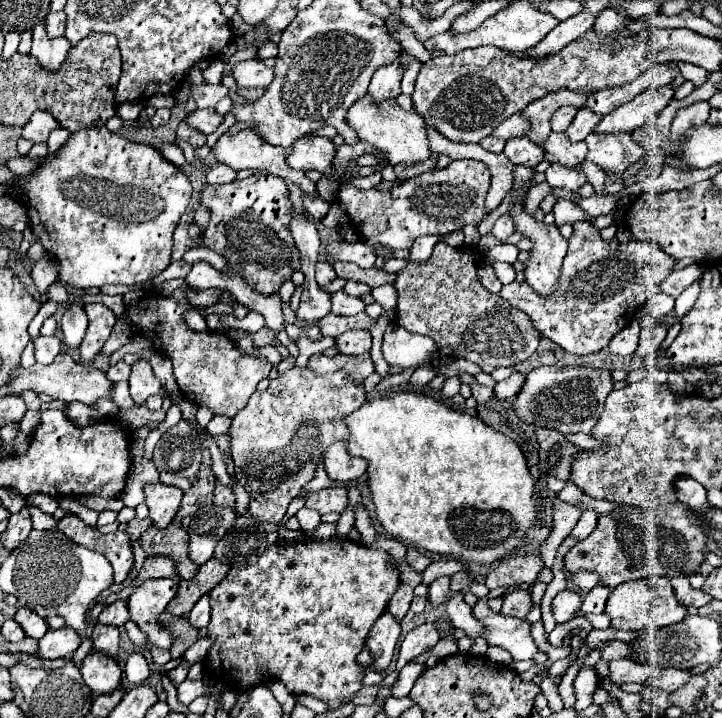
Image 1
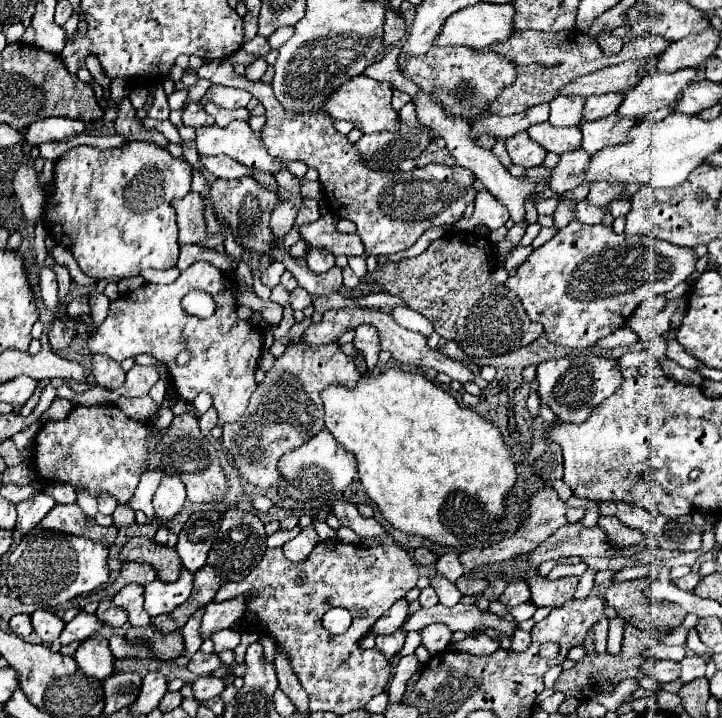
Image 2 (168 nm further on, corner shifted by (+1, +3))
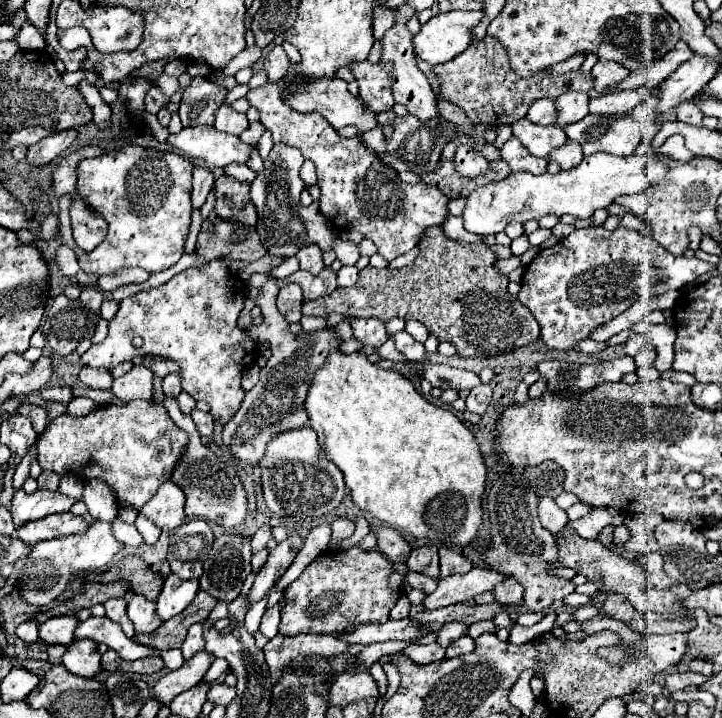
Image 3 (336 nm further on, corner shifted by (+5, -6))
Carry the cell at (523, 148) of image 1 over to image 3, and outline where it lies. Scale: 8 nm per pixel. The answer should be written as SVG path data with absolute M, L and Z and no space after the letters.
M511 136L503 148L501 158L509 164L511 172L531 172L531 174L543 174L547 170L545 158L535 158L515 136Z

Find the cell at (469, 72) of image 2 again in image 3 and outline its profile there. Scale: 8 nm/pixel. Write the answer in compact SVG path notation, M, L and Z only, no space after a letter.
M369 60L361 64L353 64L351 72L359 82L359 96L371 110L383 112L389 110L393 104L393 90L391 90L391 62L371 64Z

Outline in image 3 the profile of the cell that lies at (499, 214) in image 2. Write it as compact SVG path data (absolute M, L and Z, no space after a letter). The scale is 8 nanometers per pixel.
M593 154L581 160L573 170L559 174L529 174L517 172L509 174L501 182L489 182L473 190L467 198L463 210L465 228L473 234L497 234L513 220L527 222L531 218L541 218L545 214L573 214L577 218L589 218L595 210L607 208L617 196L639 194L651 184L661 184L667 178L667 154L649 154L649 156L615 156L615 154Z

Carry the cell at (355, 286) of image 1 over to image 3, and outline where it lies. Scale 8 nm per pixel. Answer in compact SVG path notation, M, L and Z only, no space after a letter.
M343 266L339 272L337 272L337 284L339 286L353 286L357 282L357 268L355 266Z

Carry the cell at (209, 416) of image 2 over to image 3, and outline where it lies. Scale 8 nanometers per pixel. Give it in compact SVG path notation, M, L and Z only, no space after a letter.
M193 410L191 412L191 418L193 422L197 424L197 430L201 436L211 436L213 434L213 416L209 412L199 412L199 410Z

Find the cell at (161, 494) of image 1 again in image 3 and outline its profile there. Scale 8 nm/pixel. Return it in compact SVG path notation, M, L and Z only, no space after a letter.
M167 480L163 482L163 486L159 486L155 496L139 510L139 516L149 518L161 530L173 530L181 526L185 520L183 504L185 504L183 490L175 486L171 480Z

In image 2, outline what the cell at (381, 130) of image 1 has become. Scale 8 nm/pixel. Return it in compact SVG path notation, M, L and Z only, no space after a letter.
M357 75L351 81L343 83L327 101L325 101L325 111L333 119L347 119L353 121L357 129L363 133L377 133L377 131L391 131L397 129L399 125L399 115L391 107L391 83L387 81L375 81L365 75Z

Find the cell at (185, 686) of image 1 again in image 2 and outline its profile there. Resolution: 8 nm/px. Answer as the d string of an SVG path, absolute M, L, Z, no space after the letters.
M209 675L209 677L199 677L197 681L193 681L191 687L193 687L193 695L197 701L207 701L207 699L219 697L223 693L225 681Z

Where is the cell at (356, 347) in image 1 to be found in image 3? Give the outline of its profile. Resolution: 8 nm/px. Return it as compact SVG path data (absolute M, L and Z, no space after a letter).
M355 318L351 322L355 338L363 344L363 346L373 346L379 348L387 342L389 334L385 330L385 322L377 320L377 318Z

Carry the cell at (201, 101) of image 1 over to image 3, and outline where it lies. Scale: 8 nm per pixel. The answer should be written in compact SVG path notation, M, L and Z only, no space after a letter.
M161 74L161 76L155 80L155 84L163 90L165 96L171 96L171 94L177 92L177 88L179 88L179 80L177 80L175 76L167 76L167 74Z

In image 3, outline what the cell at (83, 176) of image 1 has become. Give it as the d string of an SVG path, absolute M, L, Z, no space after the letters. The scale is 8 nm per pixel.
M137 144L105 152L99 158L81 160L77 164L77 194L109 222L105 240L93 252L85 252L73 240L69 222L71 196L59 198L61 242L75 250L81 270L103 276L135 266L151 274L171 268L183 254L191 224L191 170L193 164L181 154L141 148Z

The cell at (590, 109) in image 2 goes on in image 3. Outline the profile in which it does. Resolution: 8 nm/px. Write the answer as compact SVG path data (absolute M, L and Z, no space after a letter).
M641 86L635 90L621 90L621 92L611 92L599 98L591 98L589 108L591 114L607 114L607 116L623 116L631 108L635 108L641 100L649 96L649 88Z

